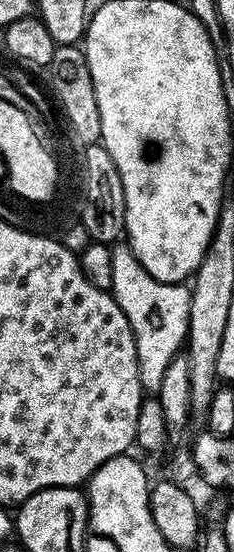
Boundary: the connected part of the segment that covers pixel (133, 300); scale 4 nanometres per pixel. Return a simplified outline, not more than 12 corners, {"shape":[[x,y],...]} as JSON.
{"shape":[[111,247],[110,292],[133,329],[144,392],[187,338],[191,289]]}

